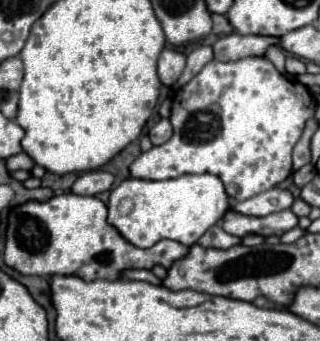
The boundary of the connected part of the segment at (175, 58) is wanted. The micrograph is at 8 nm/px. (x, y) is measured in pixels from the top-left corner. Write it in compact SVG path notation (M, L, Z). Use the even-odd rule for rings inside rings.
M164 49L160 53L160 59L158 59L158 77L164 85L172 87L182 69L184 69L184 63L186 63L186 55L180 53L180 51L174 51L174 49Z

